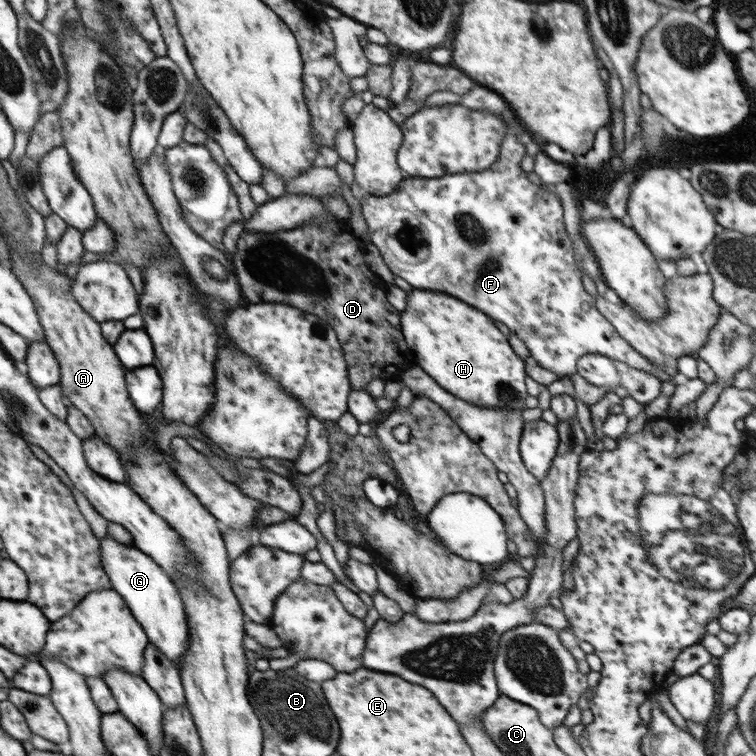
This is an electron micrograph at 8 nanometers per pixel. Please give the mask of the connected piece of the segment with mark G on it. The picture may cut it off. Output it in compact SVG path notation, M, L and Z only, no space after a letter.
M107 537L101 540L101 563L113 589L125 600L148 641L174 665L181 664L181 658L188 649L188 620L183 598L171 578L150 556L135 546L124 546Z

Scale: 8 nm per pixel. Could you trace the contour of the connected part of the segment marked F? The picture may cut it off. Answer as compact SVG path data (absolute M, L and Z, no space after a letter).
M509 125L505 132L505 138L500 143L500 153L496 163L486 171L476 173L462 173L446 175L442 178L424 179L419 177L406 177L399 184L399 187L387 196L373 196L368 192L364 192L364 198L360 201L360 208L362 215L369 227L370 240L375 244L388 269L400 278L404 279L408 284L412 285L414 289L434 290L434 292L450 294L458 300L464 300L466 304L482 310L484 314L488 314L490 318L506 324L508 328L527 346L531 357L546 370L550 370L554 374L561 377L569 377L577 372L577 362L581 356L586 354L598 353L612 360L619 360L620 362L628 364L632 368L651 373L658 370L658 367L650 362L645 356L636 352L634 348L629 345L615 330L614 326L610 324L609 320L604 318L604 315L597 309L595 305L595 298L586 292L582 283L582 272L578 269L576 260L574 259L574 250L571 238L567 234L565 222L563 221L563 208L561 202L558 202L552 190L548 190L542 185L532 184L528 180L528 173L521 168L521 162L526 156L524 142L528 140L528 134L516 135L515 126Z

